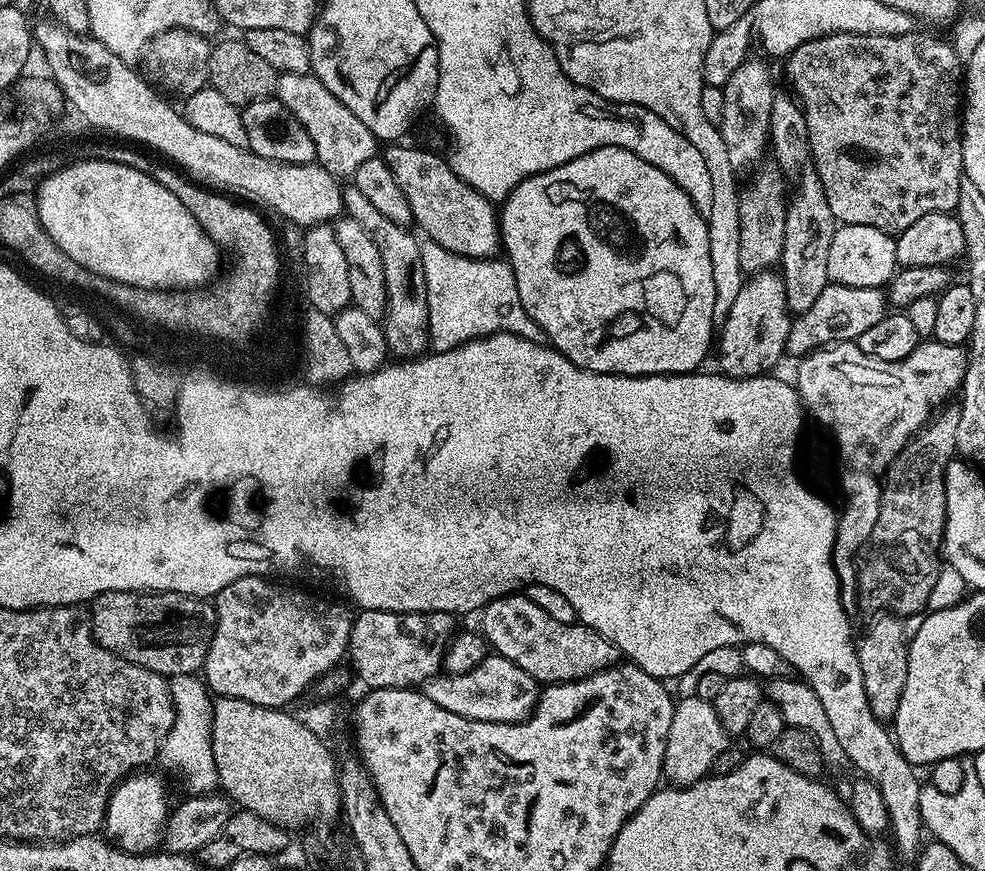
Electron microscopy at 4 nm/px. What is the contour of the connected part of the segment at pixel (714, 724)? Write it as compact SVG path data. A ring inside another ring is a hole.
M696 695L679 699L672 710L661 775L675 787L692 785L712 769L714 758L730 746L730 737L717 716L715 705Z

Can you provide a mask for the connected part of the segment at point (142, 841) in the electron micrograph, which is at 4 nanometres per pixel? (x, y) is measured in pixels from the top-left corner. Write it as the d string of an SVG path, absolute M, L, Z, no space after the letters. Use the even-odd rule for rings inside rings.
M152 770L137 771L135 775L127 776L125 780L120 781L108 803L108 812L104 816L106 836L121 852L151 853L161 843L162 833L168 823L170 813L168 792L164 789L163 782L148 771ZM136 780L142 787L148 788L148 792L132 792Z

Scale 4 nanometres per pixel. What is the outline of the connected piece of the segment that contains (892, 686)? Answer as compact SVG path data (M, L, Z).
M879 613L871 620L872 624L857 641L859 666L862 669L863 685L870 710L875 717L886 722L895 717L903 687L906 686L906 675L909 670L908 634L907 631L904 632L903 621L891 613Z

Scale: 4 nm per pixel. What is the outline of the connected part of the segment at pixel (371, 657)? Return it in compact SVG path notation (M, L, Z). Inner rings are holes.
M364 610L353 619L348 639L347 659L352 659L351 671L365 685L365 689L374 688L411 688L423 686L431 676L441 671L444 662L444 649L454 635L452 628L453 613L430 612L383 612L382 610Z

